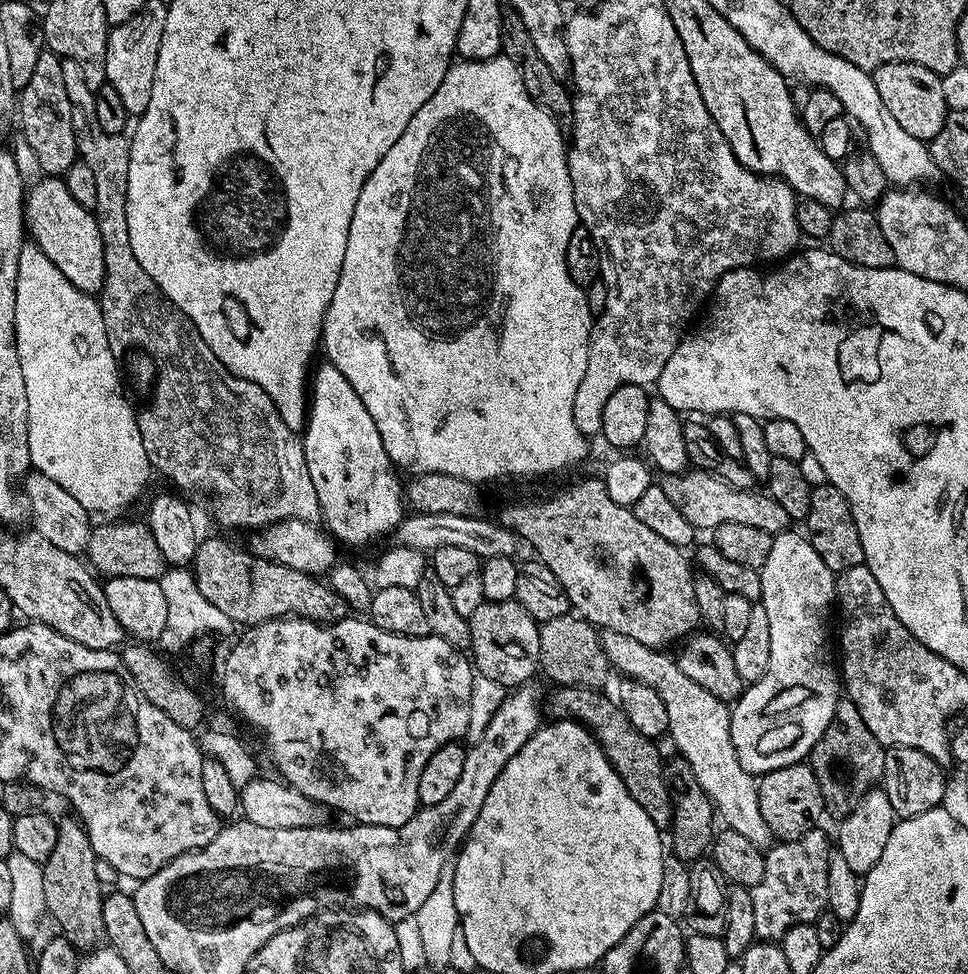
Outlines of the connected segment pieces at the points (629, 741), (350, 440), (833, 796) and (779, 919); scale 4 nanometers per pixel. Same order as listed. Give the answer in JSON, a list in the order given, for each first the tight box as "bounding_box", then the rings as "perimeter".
[{"bounding_box":[546,685,672,830],"perimeter":[[[578,685],[553,687],[546,696],[546,712],[553,721],[574,720],[583,724],[599,742],[608,761],[614,766],[618,778],[630,790],[630,798],[650,814],[650,822],[661,830],[672,827],[672,799],[670,788],[664,780],[665,757],[660,757],[660,752],[655,739],[649,739],[630,722],[619,703],[610,695],[603,696],[604,692],[594,688],[580,688]]]},{"bounding_box":[302,362,406,548],"perimeter":[[[327,362],[321,364],[310,380],[310,407],[302,429],[306,470],[310,470],[310,482],[314,482],[323,523],[328,523],[327,531],[341,545],[353,544],[360,548],[363,544],[372,544],[382,539],[387,532],[388,535],[395,533],[396,527],[406,515],[406,492],[402,480],[400,484],[396,477],[396,465],[386,454],[386,446],[382,446],[382,438],[374,418],[370,418],[370,410],[362,406],[362,398],[358,398],[354,386],[346,382],[335,366]]]},{"bounding_box":[810,698,885,818],"perimeter":[[[841,698],[834,710],[834,718],[830,718],[830,726],[826,726],[826,734],[818,738],[810,757],[827,815],[835,818],[848,816],[850,810],[858,806],[860,799],[883,781],[885,751],[885,745],[880,744],[874,734],[870,734],[870,726],[862,722],[858,706],[854,706],[850,699]]]},{"bounding_box":[750,826,830,942],"perimeter":[[[817,826],[793,840],[773,843],[765,851],[762,882],[750,889],[754,902],[754,930],[757,941],[778,942],[784,937],[786,930],[799,924],[815,922],[827,909],[826,874],[830,836],[829,833],[827,836],[822,828]]]}]

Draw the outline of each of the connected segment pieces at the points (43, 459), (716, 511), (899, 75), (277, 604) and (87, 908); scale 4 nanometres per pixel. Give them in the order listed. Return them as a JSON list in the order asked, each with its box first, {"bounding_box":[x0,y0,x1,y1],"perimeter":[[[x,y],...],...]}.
[{"bounding_box":[16,242,148,514],"perimeter":[[[31,242],[25,243],[18,262],[16,337],[18,358],[22,358],[22,374],[26,378],[26,402],[30,402],[28,441],[35,471],[54,478],[62,490],[82,502],[89,514],[116,512],[132,503],[148,484],[148,455],[136,425],[137,413],[134,408],[132,412],[127,398],[120,393],[117,353],[108,340],[99,299],[74,287],[62,270]]]},{"bounding_box":[659,467,790,533],"perimeter":[[[693,467],[676,475],[665,475],[659,481],[662,490],[670,497],[670,502],[678,506],[679,512],[686,517],[697,530],[711,530],[722,526],[722,522],[738,522],[745,526],[755,526],[757,530],[770,533],[787,532],[790,521],[782,505],[764,490],[736,488],[729,480],[702,468]]]},{"bounding_box":[872,62,950,142],"perimeter":[[[890,62],[878,66],[872,72],[872,81],[874,86],[878,86],[882,102],[886,102],[886,110],[894,114],[898,126],[902,126],[906,134],[914,134],[914,138],[930,142],[936,137],[938,130],[942,130],[950,109],[946,94],[942,94],[942,77],[937,72],[910,62]]]},{"bounding_box":[190,536,349,626],"perimeter":[[[216,536],[201,539],[190,565],[202,595],[226,614],[233,625],[251,626],[290,615],[301,616],[304,620],[335,622],[349,615],[348,605],[325,581],[323,584],[323,579],[307,576],[285,564],[273,564],[244,548],[235,548],[230,541],[219,540]]]},{"bounding_box":[43,819,105,950],"perimeter":[[[61,819],[58,823],[58,839],[50,858],[43,862],[46,882],[46,906],[50,920],[57,924],[59,935],[66,937],[78,950],[91,950],[104,940],[102,906],[105,893],[100,892],[100,872],[90,846],[90,838],[79,819]]]}]

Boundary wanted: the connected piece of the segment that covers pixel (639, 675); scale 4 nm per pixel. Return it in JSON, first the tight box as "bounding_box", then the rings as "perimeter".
{"bounding_box":[599,631,773,845],"perimeter":[[[601,631],[599,638],[611,667],[617,673],[620,671],[621,677],[652,687],[666,704],[670,739],[676,743],[676,748],[680,751],[677,753],[682,759],[690,762],[690,770],[694,770],[702,790],[706,790],[706,794],[712,799],[715,815],[719,819],[721,816],[727,827],[750,838],[750,842],[767,845],[773,839],[773,834],[762,819],[762,809],[758,806],[757,777],[745,770],[742,762],[738,762],[738,754],[730,738],[732,713],[729,705],[714,698],[710,690],[702,690],[698,682],[686,678],[677,661],[671,655],[667,656],[667,651],[642,646],[642,642],[634,642],[634,638],[626,638],[626,634],[617,632]]]}

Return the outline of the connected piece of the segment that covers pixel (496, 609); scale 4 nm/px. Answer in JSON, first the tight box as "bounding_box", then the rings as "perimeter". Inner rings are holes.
{"bounding_box":[468,598,540,690],"perimeter":[[[513,598],[506,602],[494,602],[485,600],[474,614],[468,617],[468,629],[470,630],[470,659],[475,671],[486,678],[494,678],[494,682],[504,685],[511,690],[517,684],[526,684],[537,675],[539,662],[539,630],[540,624],[533,616],[526,614],[526,610]]]}

